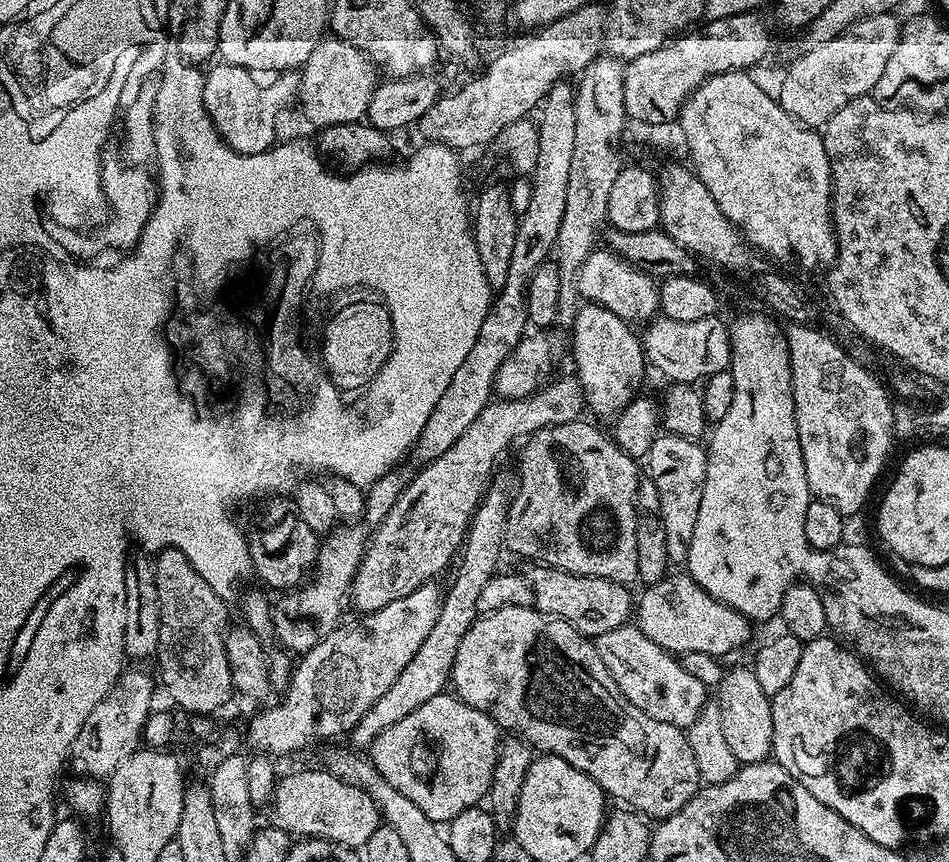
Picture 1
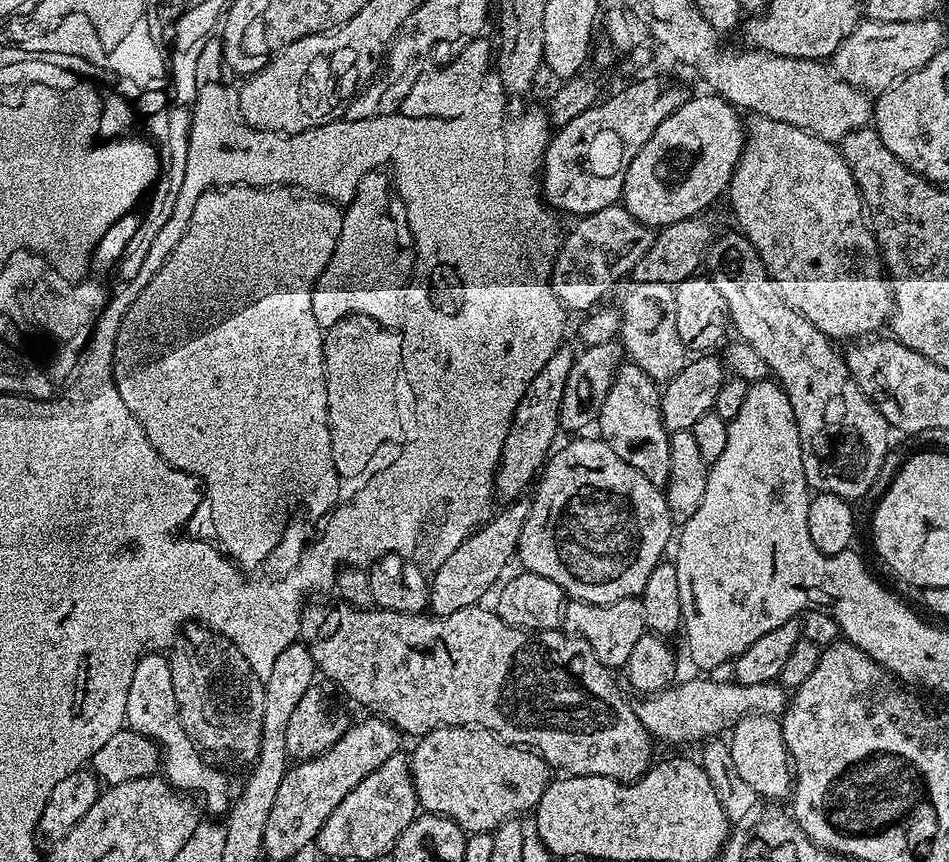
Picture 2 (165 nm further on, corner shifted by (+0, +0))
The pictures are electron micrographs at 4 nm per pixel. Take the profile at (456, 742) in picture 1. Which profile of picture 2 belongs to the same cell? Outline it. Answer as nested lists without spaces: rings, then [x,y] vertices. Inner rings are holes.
[[[436,728],[433,732],[419,737],[415,744],[416,749],[410,752],[410,767],[417,805],[425,813],[452,819],[468,834],[493,833],[502,822],[524,814],[520,812],[531,813],[542,798],[546,786],[554,779],[553,769],[548,767],[547,762],[538,753],[519,744],[509,744],[486,728]]]

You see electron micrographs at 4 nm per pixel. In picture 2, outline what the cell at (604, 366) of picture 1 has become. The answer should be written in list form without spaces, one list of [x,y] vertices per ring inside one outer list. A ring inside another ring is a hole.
[[[625,362],[616,371],[610,394],[602,402],[598,421],[599,439],[604,440],[638,474],[650,478],[655,488],[663,489],[670,478],[670,433],[660,413],[661,389],[636,364]]]

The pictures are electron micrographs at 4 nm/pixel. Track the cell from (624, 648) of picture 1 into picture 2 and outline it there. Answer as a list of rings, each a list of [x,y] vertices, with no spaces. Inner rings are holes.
[[[684,680],[681,684],[673,683],[663,692],[645,699],[648,701],[644,705],[639,705],[640,720],[653,737],[665,736],[676,744],[682,744],[686,740],[703,741],[705,738],[719,737],[733,728],[744,716],[763,714],[783,717],[788,708],[789,689],[779,682],[760,685],[729,683],[723,684],[720,680]]]

